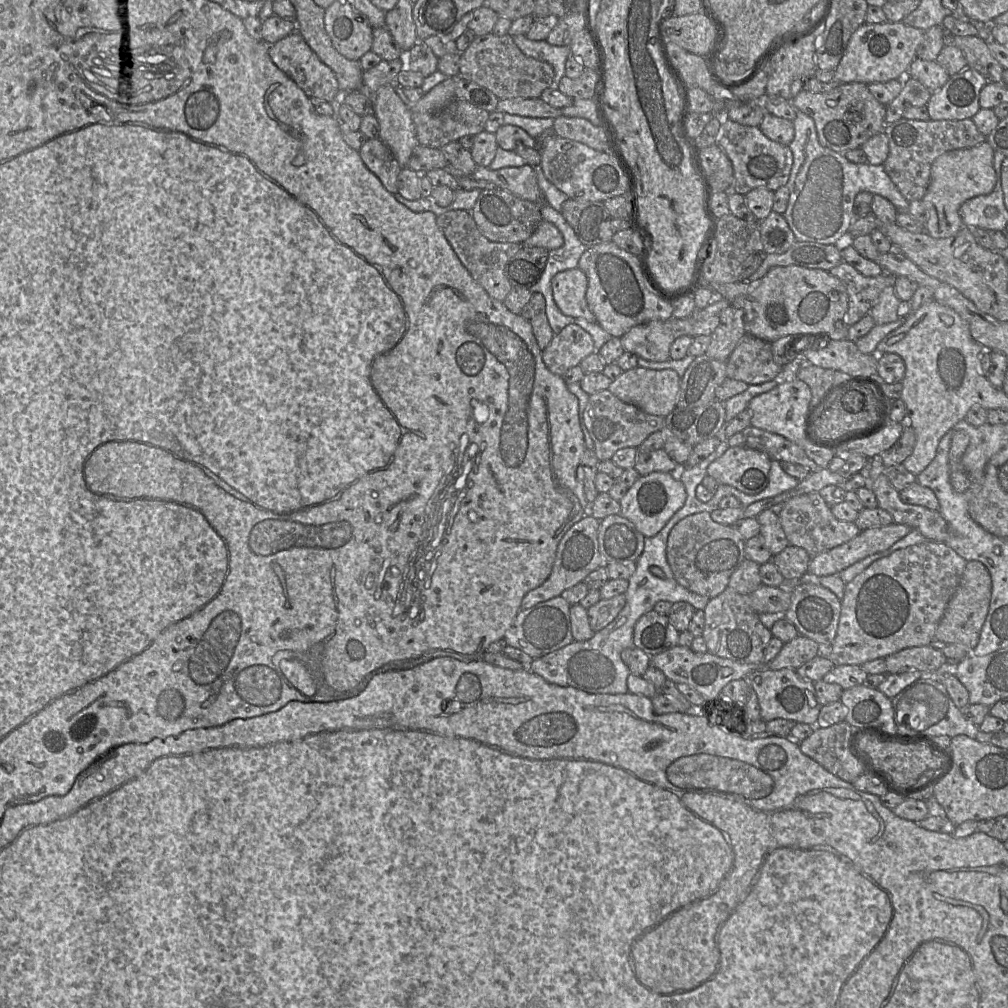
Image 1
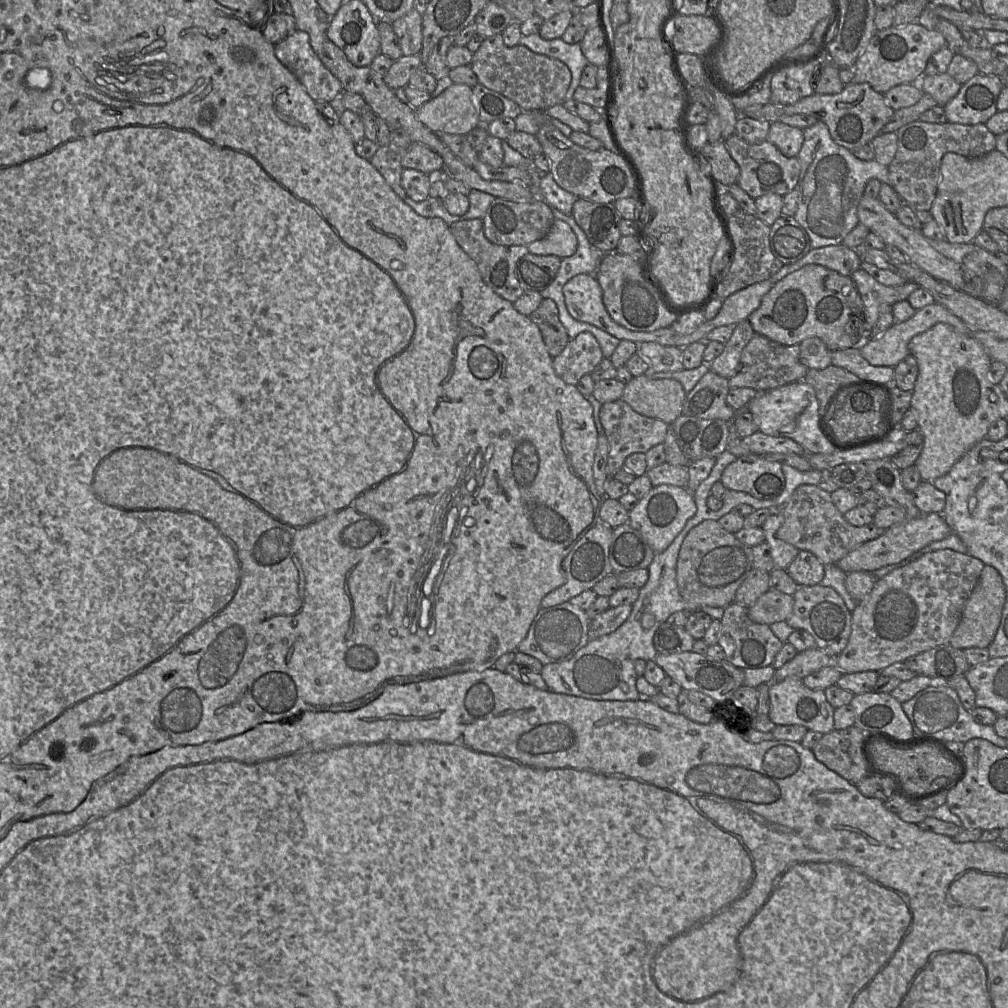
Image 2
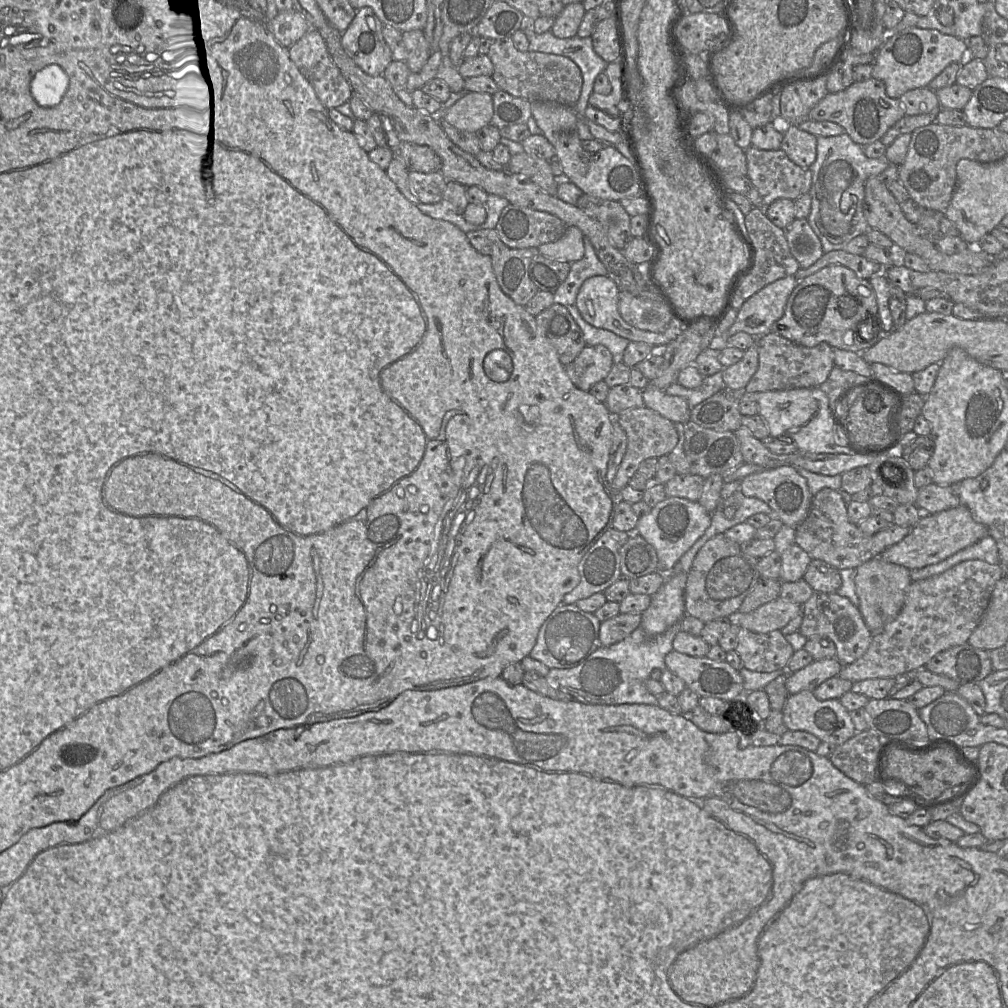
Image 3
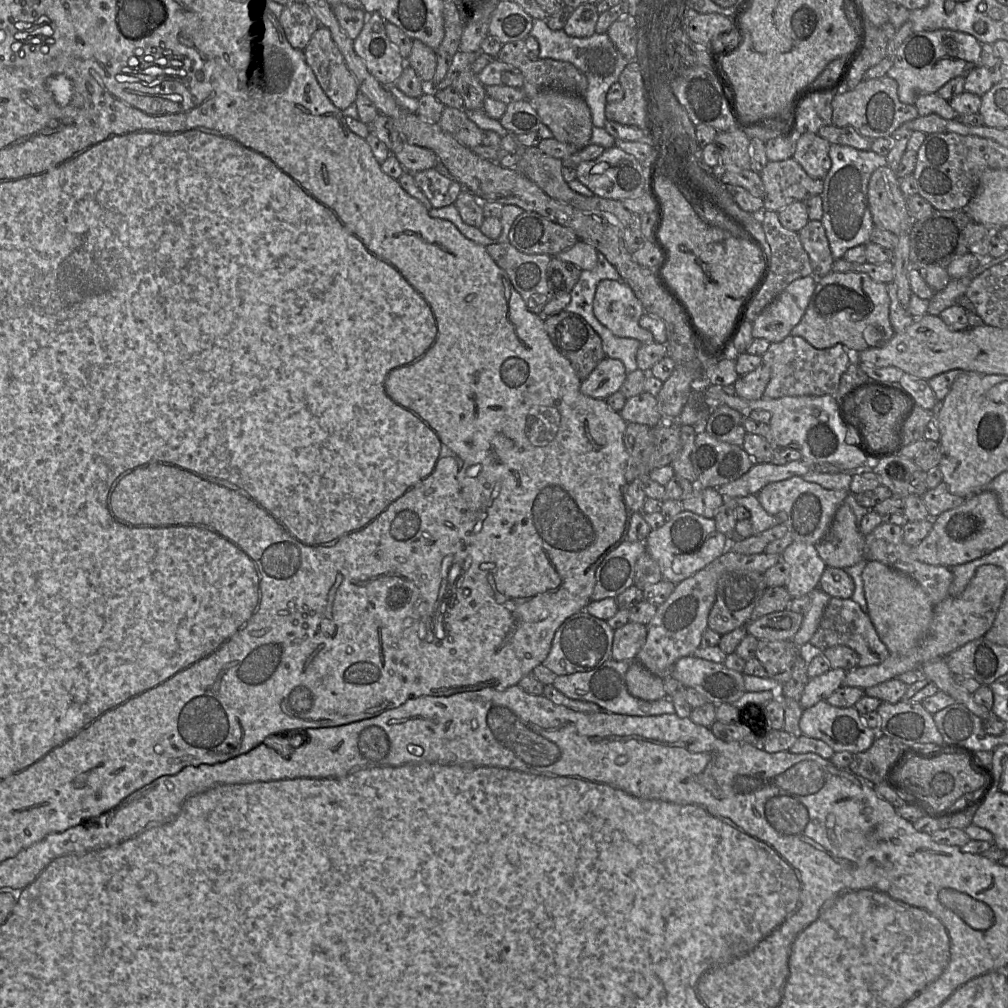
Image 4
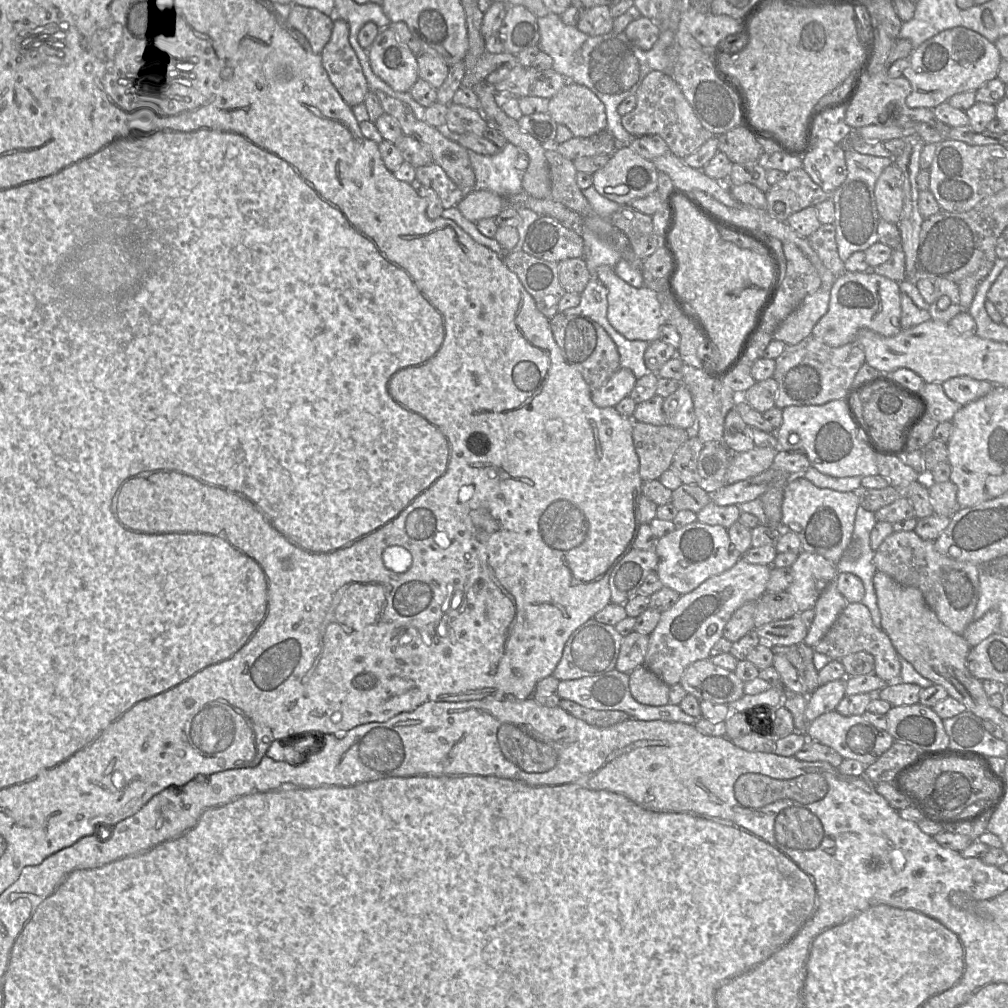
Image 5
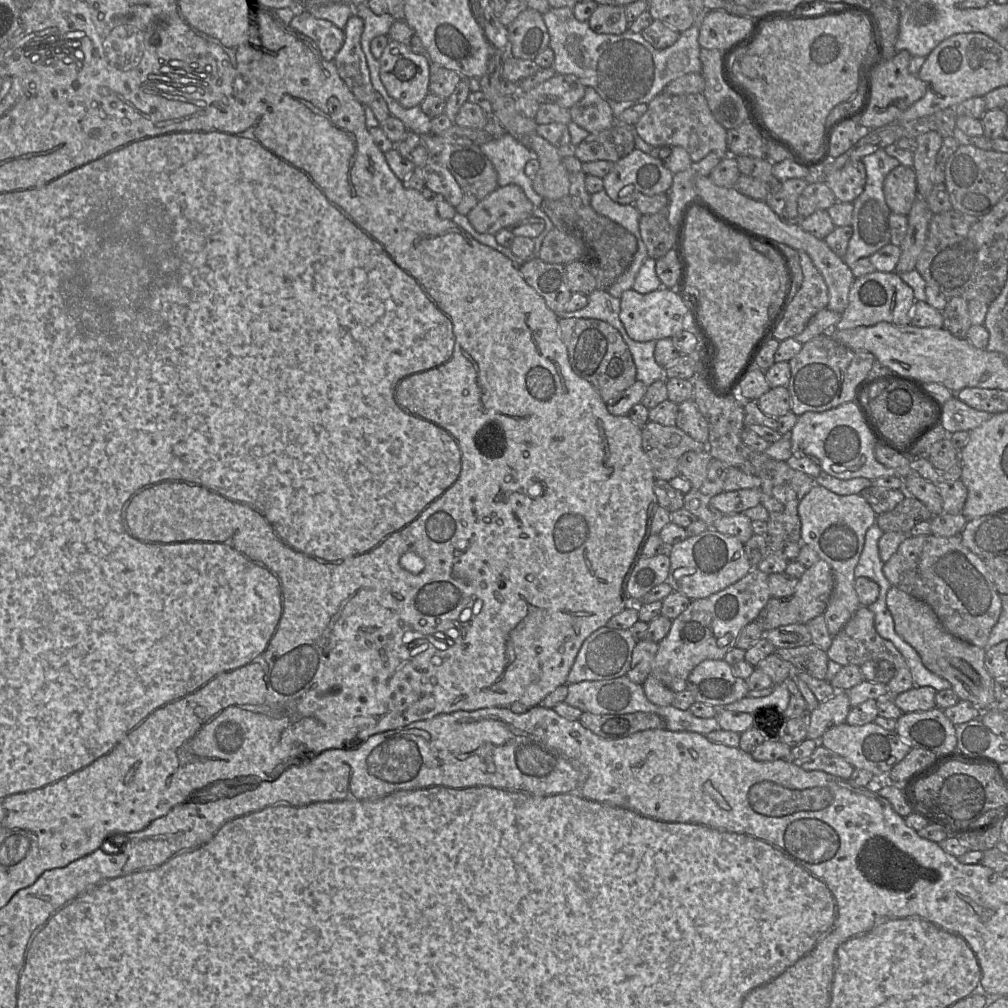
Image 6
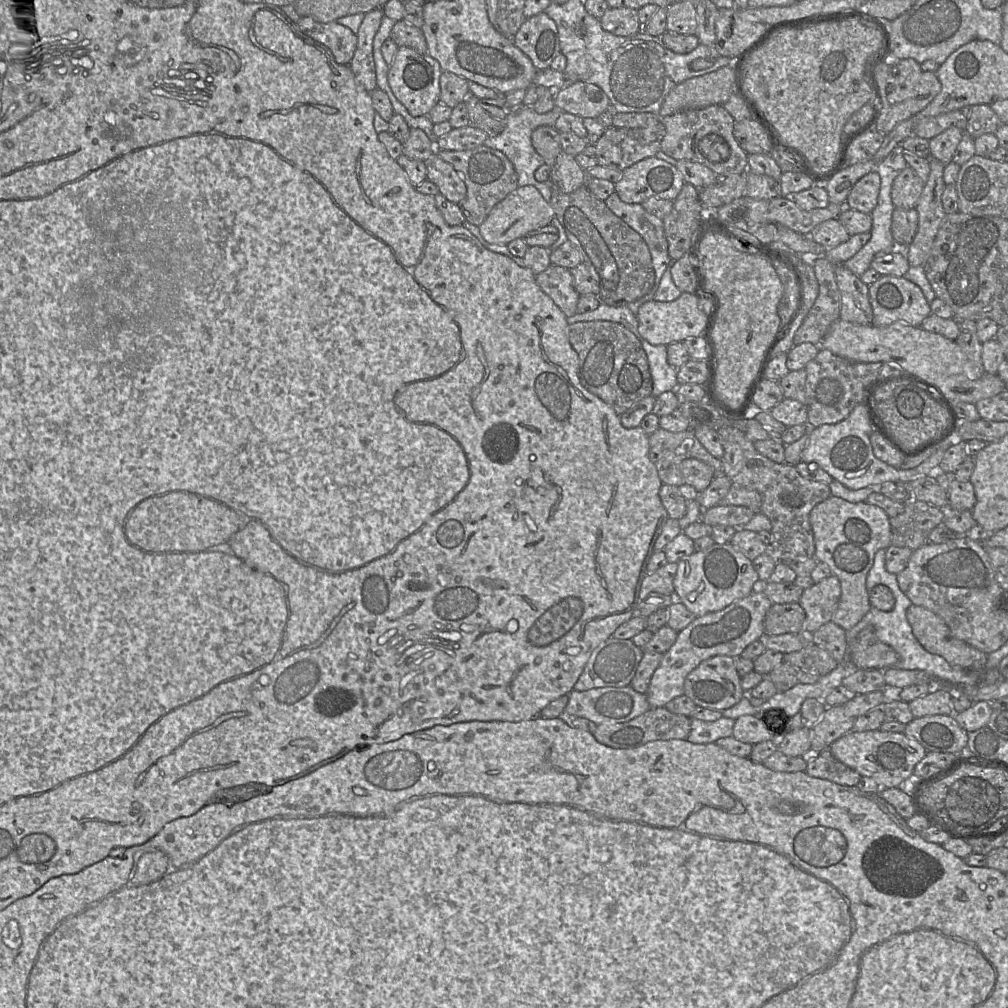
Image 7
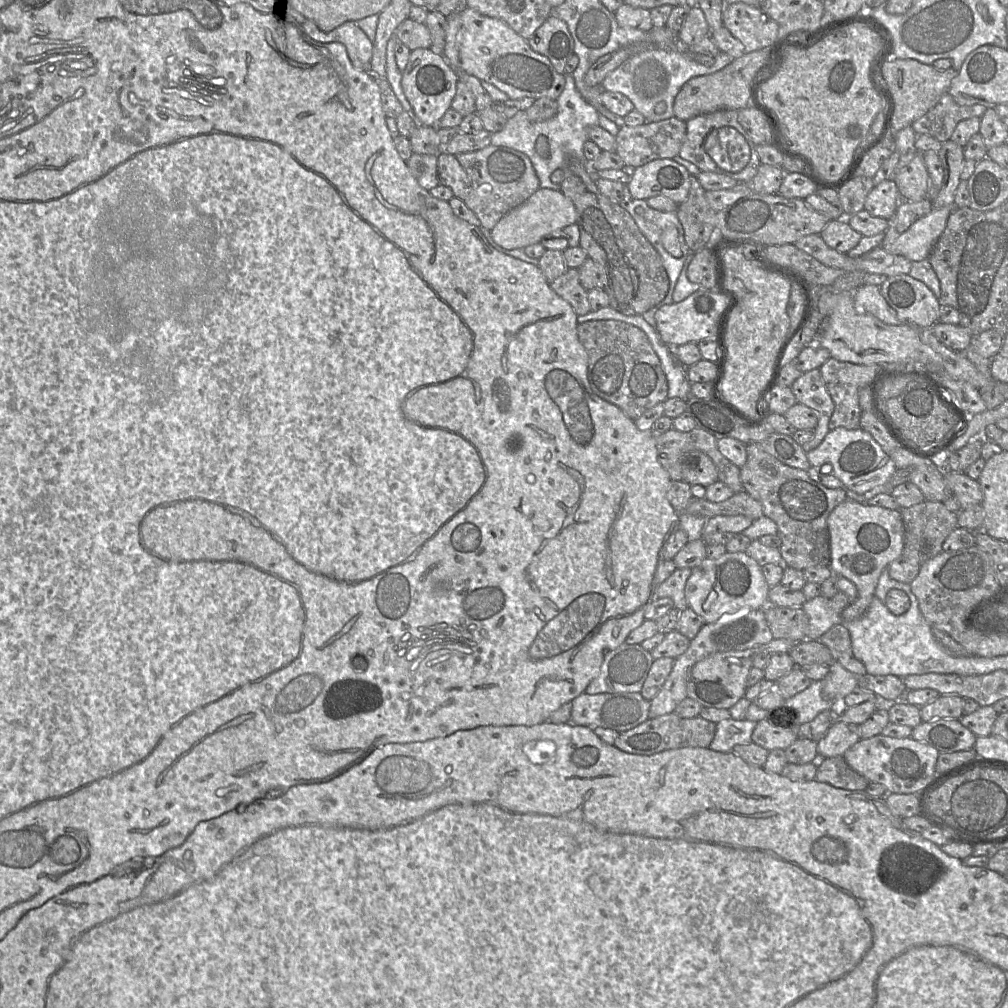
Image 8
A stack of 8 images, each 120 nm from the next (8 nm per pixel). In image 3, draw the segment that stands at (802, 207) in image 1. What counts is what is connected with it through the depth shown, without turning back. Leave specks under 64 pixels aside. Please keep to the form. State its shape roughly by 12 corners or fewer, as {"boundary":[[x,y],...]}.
{"boundary":[[817,136],[807,220],[824,253],[870,228],[864,185],[890,163]]}

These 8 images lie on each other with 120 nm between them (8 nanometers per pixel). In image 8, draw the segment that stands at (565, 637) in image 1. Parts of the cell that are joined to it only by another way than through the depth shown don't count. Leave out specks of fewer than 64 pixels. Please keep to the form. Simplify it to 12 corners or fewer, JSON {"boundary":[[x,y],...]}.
{"boundary":[[639,644],[606,652],[585,692],[640,692],[654,661]]}

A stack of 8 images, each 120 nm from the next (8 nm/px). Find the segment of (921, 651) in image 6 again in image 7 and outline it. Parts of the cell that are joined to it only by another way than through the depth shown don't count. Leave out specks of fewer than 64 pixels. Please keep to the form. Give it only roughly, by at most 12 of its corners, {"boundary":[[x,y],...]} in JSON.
{"boundary":[[911,604],[906,618],[928,652],[983,670],[987,654],[955,638],[937,614]]}

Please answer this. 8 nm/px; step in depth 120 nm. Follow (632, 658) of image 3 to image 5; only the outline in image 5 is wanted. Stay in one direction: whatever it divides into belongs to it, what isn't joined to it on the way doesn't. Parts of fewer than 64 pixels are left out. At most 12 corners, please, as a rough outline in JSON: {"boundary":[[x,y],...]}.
{"boundary":[[617,669],[561,680],[556,694],[590,709],[632,719],[695,725],[679,705],[639,703]]}

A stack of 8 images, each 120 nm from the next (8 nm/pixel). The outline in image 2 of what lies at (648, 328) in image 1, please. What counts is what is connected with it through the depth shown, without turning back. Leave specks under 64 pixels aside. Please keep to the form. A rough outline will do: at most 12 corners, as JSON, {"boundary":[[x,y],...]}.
{"boundary":[[655,342],[637,353],[655,372],[684,369],[682,349]]}

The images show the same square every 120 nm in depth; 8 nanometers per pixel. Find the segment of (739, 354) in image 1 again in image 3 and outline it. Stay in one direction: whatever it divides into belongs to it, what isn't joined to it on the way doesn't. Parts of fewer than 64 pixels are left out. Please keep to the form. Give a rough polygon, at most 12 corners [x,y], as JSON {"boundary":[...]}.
{"boundary":[[755,338],[745,392],[819,387],[835,367],[826,342]]}

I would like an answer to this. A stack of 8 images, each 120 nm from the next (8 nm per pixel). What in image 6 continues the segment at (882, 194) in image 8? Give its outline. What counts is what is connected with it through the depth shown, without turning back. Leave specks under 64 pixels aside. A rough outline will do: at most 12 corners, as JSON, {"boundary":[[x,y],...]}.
{"boundary":[[848,161],[824,183],[837,201],[852,203],[864,189],[865,166]]}

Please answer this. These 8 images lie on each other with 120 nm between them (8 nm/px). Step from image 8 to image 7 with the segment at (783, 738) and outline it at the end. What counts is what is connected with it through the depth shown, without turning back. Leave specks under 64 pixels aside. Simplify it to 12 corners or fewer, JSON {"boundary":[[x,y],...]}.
{"boundary":[[755,715],[735,719],[732,736],[755,745],[777,740],[780,726]]}

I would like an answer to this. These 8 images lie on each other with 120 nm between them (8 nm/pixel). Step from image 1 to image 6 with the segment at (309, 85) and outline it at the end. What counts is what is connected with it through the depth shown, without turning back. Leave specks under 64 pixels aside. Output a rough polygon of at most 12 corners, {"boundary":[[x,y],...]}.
{"boundary":[[352,15],[333,59],[354,97],[370,106],[374,88],[361,47],[363,20]]}

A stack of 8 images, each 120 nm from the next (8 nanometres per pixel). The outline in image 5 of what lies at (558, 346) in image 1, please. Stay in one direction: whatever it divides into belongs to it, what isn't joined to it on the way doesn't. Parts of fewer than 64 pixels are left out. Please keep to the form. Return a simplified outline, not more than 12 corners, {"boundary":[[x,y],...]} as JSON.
{"boundary":[[620,367],[602,387],[591,390],[600,408],[630,396],[633,372]]}

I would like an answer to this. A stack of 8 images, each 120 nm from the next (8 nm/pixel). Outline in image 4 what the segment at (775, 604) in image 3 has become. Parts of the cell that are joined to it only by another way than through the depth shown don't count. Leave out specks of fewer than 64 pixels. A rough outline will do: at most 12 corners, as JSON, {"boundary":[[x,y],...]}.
{"boundary":[[786,609],[750,620],[748,634],[792,640],[803,615]]}

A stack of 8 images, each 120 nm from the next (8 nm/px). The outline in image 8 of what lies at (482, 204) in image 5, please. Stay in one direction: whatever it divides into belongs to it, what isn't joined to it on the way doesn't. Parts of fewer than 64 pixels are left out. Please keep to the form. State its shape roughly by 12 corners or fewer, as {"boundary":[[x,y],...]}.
{"boundary":[[539,188],[490,232],[523,249],[575,224],[573,202]]}

